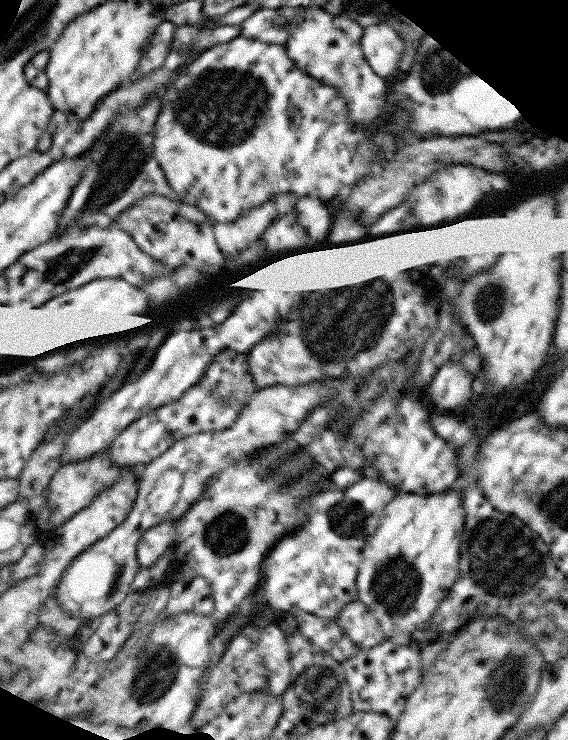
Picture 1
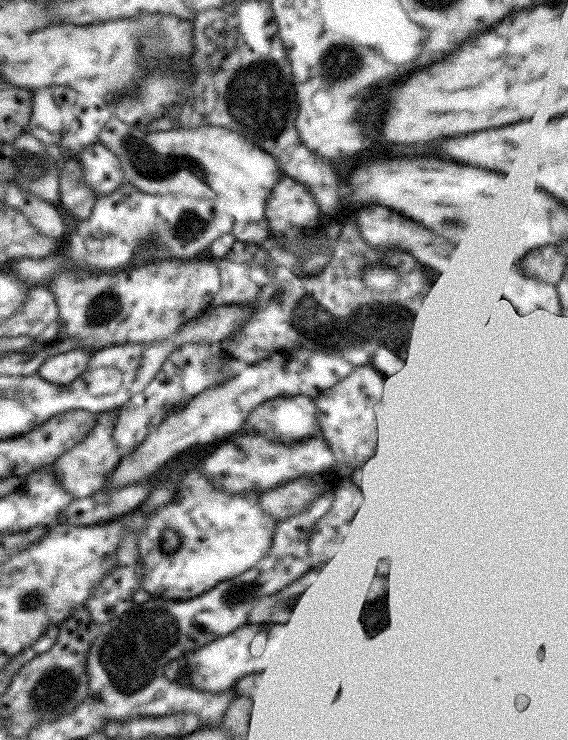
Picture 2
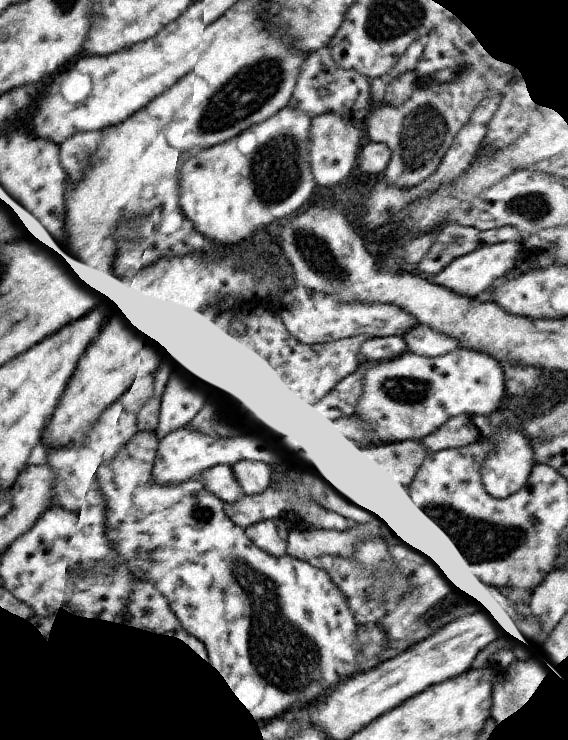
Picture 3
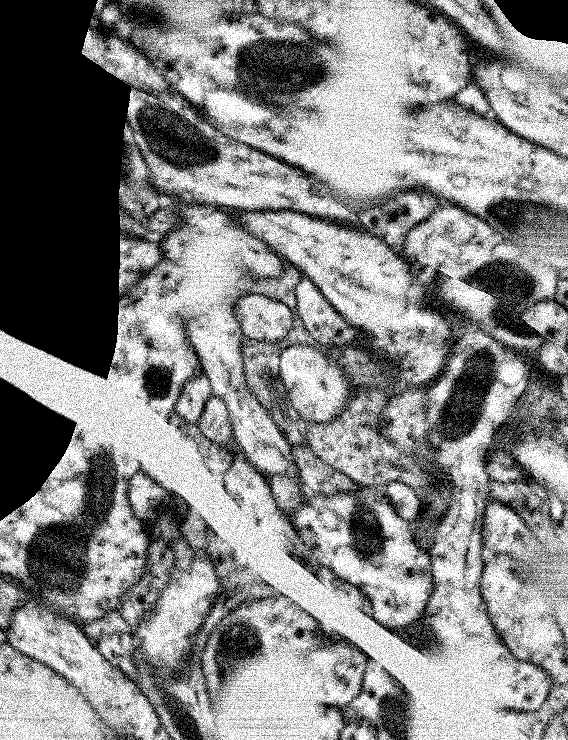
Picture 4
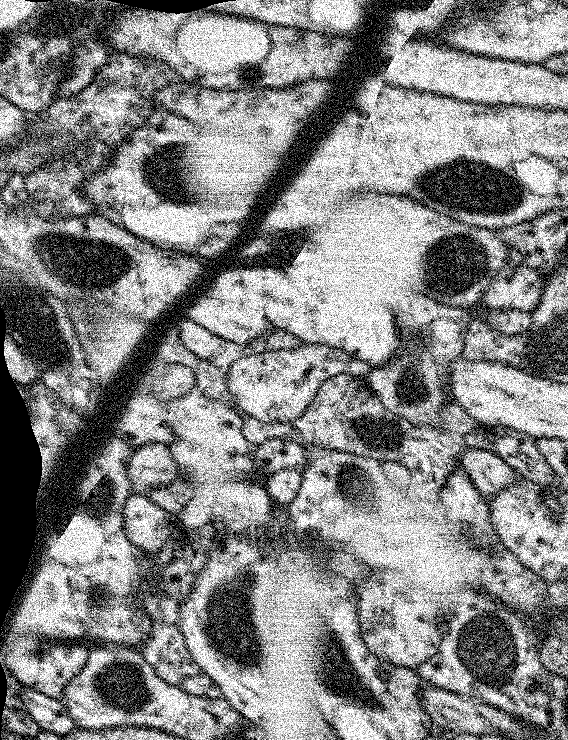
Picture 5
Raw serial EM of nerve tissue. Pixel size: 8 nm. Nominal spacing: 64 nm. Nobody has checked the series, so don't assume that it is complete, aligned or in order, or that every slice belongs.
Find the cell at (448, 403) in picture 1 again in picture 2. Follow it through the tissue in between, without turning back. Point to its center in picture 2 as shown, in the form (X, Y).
(535, 303)

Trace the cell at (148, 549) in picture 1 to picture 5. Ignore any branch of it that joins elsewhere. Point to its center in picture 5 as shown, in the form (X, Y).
(489, 474)

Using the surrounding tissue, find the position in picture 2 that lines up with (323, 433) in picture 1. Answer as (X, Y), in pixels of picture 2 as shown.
(238, 283)

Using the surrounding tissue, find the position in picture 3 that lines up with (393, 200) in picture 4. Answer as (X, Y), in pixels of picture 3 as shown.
(126, 267)

